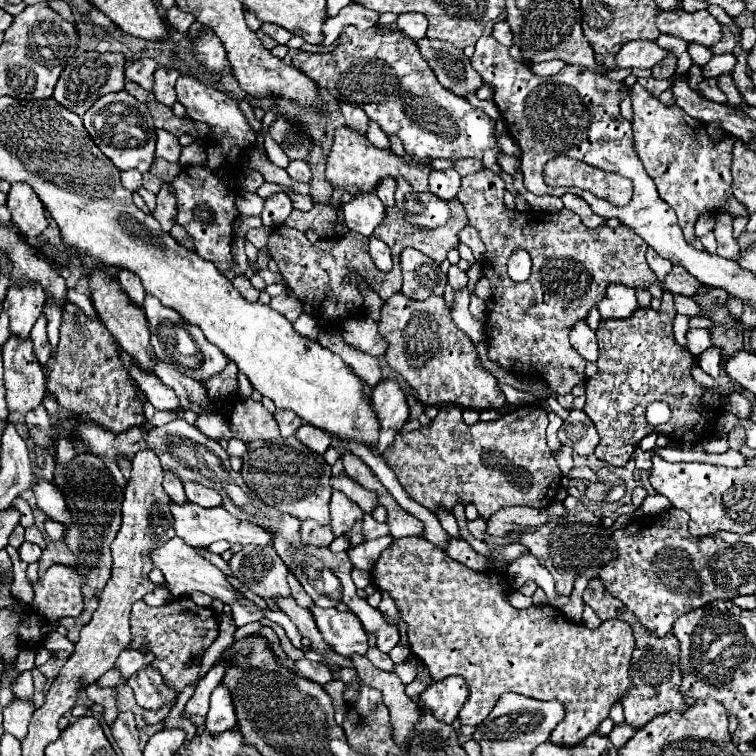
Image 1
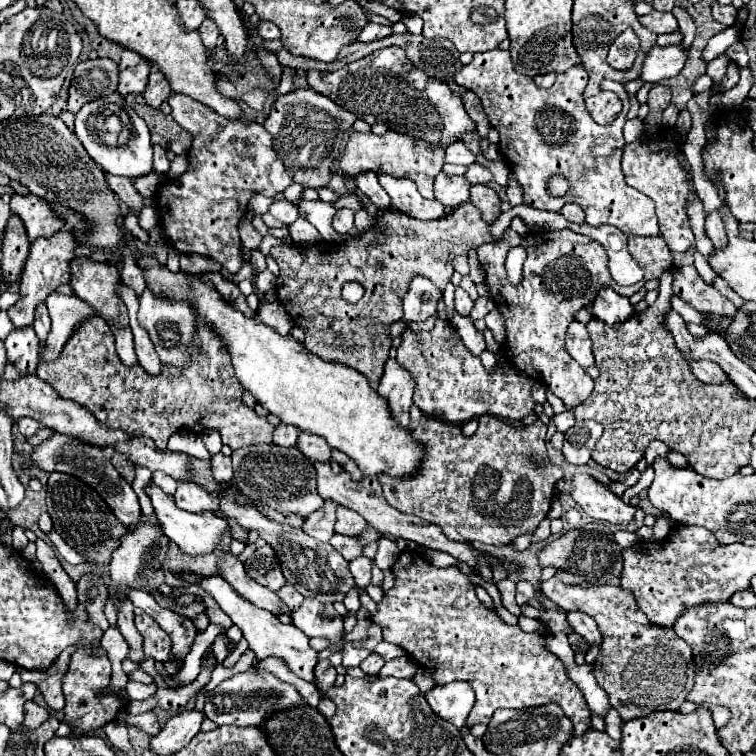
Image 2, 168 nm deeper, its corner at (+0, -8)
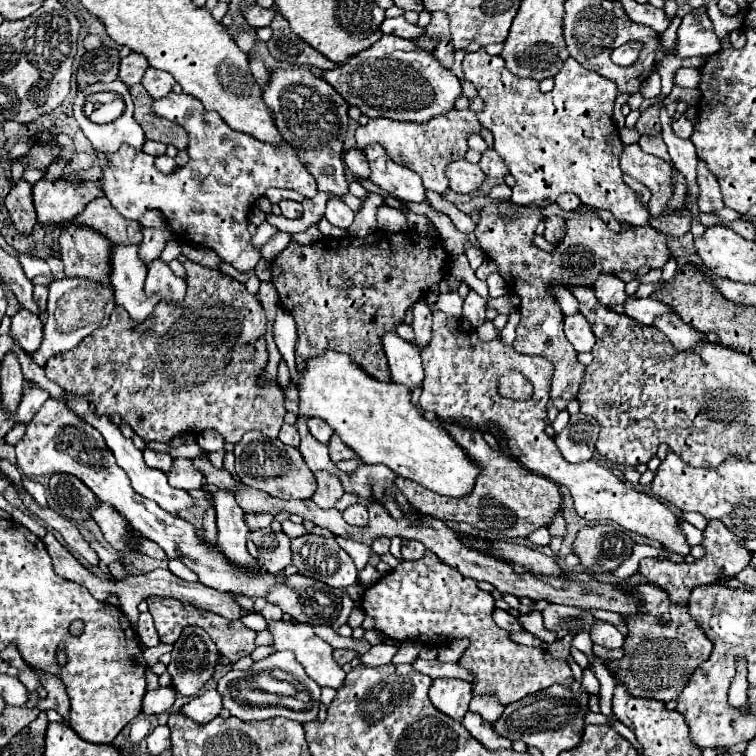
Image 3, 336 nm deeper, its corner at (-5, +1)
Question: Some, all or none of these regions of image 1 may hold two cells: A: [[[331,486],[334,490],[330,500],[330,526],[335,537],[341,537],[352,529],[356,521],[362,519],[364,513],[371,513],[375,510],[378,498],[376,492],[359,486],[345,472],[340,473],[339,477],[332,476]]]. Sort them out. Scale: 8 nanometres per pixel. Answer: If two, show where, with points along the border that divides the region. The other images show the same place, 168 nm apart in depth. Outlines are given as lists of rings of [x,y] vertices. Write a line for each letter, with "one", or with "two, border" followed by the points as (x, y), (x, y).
A: two, border (334, 490), (341, 490), (364, 512)

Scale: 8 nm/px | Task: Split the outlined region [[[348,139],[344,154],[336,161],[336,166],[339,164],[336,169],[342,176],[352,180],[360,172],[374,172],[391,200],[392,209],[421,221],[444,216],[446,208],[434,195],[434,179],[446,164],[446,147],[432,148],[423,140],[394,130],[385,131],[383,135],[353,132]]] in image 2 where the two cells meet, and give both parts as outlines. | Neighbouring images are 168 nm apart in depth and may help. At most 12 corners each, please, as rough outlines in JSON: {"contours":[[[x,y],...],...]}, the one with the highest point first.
{"contours":[[[353,132],[336,161],[342,176],[360,172],[409,178],[425,199],[446,147],[409,134]],[[376,174],[392,209],[421,221],[444,216],[411,179]]]}

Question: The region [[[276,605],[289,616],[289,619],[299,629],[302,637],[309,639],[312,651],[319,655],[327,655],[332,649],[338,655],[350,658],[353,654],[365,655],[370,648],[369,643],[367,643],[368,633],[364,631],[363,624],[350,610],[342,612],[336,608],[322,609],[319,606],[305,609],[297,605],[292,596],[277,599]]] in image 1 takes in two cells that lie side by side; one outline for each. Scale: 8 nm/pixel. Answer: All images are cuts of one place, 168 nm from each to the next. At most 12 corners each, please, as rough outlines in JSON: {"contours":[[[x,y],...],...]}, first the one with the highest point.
{"contours":[[[292,596],[276,605],[289,616],[312,651],[327,655],[325,642],[310,609],[297,605]],[[310,608],[325,642],[350,658],[369,650],[352,611]]]}

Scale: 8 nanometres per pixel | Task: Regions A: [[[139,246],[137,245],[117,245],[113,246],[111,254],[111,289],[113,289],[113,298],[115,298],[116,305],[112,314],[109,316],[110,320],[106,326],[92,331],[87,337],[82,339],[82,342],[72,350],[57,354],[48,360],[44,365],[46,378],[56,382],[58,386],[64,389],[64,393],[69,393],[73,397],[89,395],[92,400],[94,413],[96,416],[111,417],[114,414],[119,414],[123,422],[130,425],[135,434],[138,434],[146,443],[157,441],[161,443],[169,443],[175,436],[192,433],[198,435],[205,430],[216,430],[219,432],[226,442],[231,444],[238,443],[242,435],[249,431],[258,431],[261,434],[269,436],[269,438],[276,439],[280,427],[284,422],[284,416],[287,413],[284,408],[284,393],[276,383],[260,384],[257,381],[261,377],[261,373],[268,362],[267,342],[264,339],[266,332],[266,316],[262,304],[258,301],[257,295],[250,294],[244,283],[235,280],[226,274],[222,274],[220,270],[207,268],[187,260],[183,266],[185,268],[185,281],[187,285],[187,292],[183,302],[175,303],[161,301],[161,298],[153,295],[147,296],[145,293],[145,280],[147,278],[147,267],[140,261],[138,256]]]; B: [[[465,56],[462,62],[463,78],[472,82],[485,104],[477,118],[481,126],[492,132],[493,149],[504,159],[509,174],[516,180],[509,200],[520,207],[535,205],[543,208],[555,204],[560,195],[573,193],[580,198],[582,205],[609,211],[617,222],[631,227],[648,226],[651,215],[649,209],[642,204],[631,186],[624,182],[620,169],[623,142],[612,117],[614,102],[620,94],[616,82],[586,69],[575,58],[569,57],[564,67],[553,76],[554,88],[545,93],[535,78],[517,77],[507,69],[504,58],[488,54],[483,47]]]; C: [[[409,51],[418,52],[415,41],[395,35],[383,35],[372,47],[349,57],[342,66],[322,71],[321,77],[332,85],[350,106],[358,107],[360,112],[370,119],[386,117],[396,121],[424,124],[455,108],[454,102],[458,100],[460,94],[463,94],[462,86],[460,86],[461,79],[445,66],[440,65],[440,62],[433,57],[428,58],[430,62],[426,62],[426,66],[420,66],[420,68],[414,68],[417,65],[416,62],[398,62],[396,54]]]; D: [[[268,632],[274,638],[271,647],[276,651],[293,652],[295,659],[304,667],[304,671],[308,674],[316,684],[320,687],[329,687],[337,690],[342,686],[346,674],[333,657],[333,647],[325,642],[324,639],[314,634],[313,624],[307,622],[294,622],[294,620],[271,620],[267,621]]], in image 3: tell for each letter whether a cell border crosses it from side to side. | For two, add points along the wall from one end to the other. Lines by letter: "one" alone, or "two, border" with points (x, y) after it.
A: two, border (160, 300), (155, 305), (151, 315), (140, 323), (135, 322), (121, 305), (117, 305)
B: one
C: one
D: one

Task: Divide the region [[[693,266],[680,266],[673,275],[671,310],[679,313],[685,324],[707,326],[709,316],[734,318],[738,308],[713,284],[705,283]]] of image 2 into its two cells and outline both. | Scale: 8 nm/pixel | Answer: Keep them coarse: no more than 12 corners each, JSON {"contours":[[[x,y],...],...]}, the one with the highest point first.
{"contours":[[[693,266],[673,275],[673,294],[701,313],[734,318],[738,308]],[[677,295],[670,306],[685,324],[707,326],[710,314],[701,313]]]}

